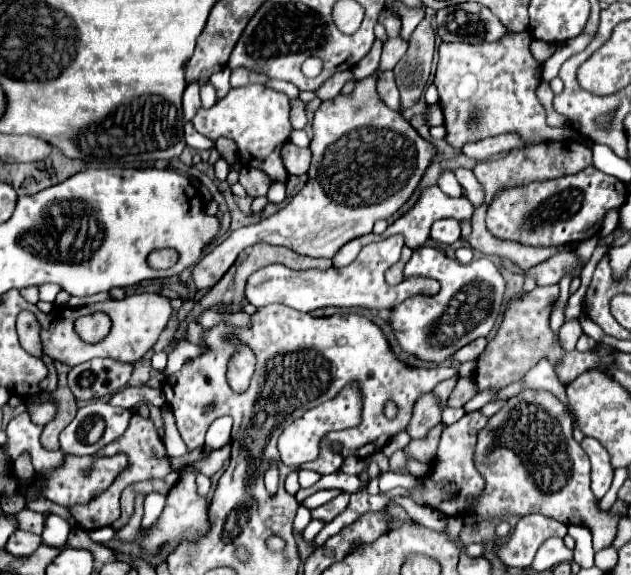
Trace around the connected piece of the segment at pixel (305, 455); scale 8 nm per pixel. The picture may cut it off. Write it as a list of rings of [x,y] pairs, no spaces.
[[[347,383],[345,389],[333,401],[325,401],[313,409],[309,409],[303,417],[293,421],[279,437],[279,455],[281,463],[289,467],[299,467],[307,461],[317,459],[319,455],[319,441],[327,431],[337,431],[337,429],[351,429],[361,423],[361,411],[363,411],[363,399],[357,383]]]

